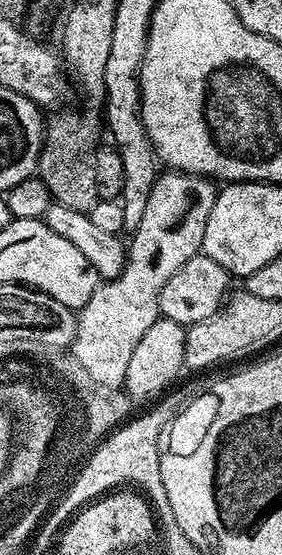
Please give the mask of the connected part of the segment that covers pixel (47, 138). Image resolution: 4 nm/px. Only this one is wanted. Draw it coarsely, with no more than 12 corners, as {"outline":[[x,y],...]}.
{"outline":[[56,112],[44,128],[37,175],[54,202],[89,213],[100,197],[79,165],[101,123]]}

